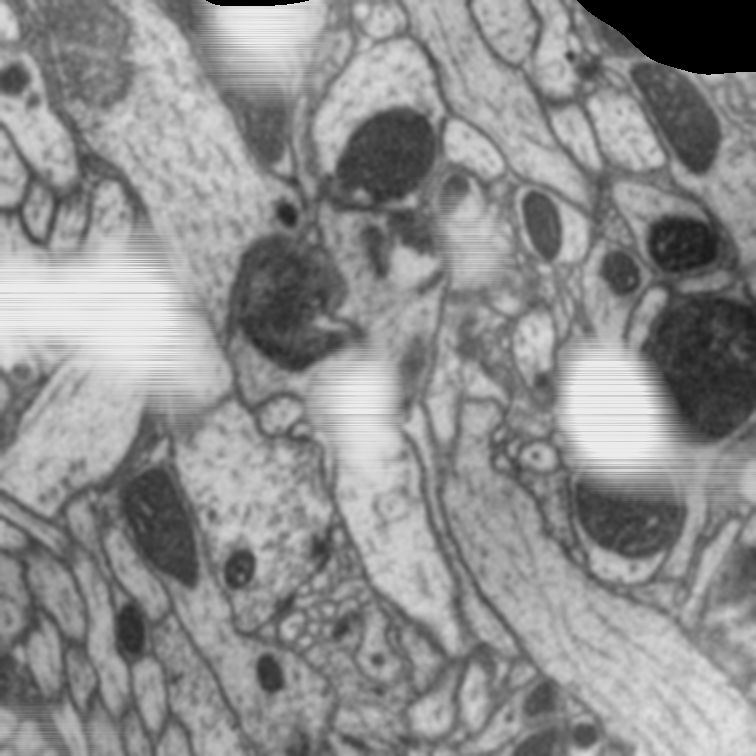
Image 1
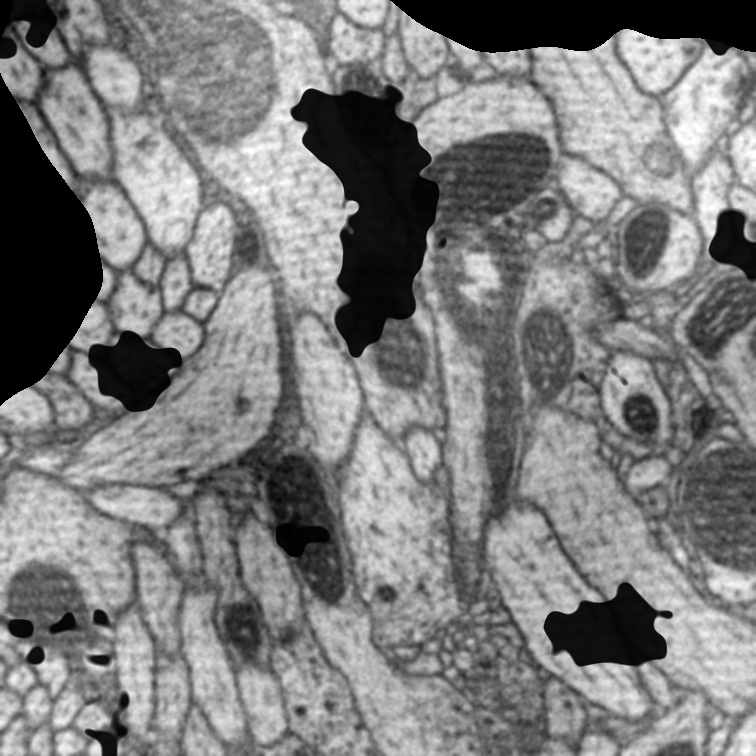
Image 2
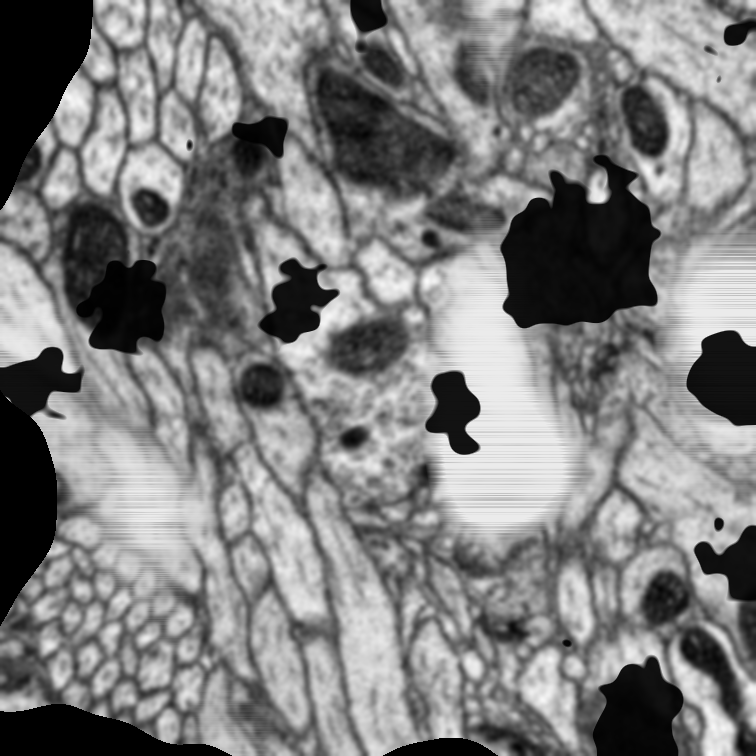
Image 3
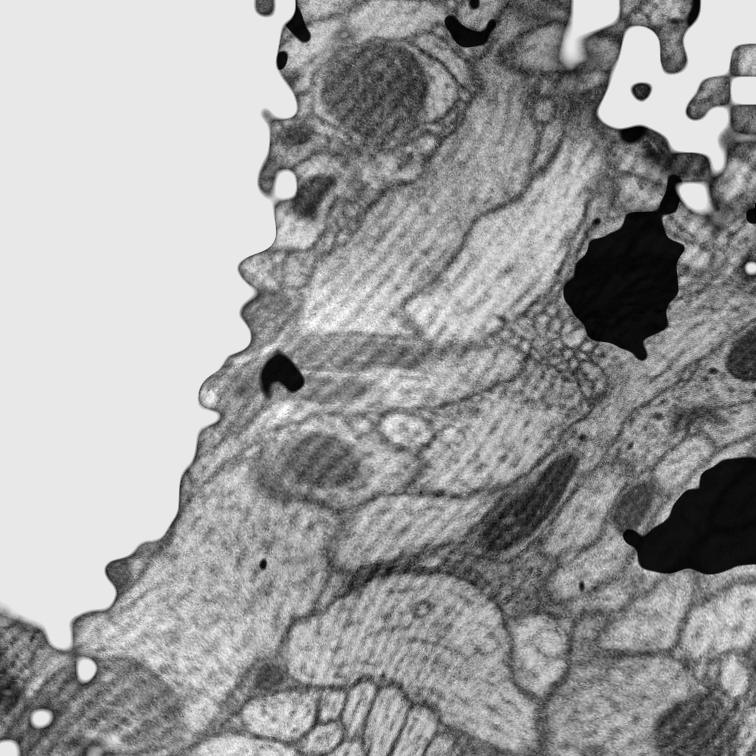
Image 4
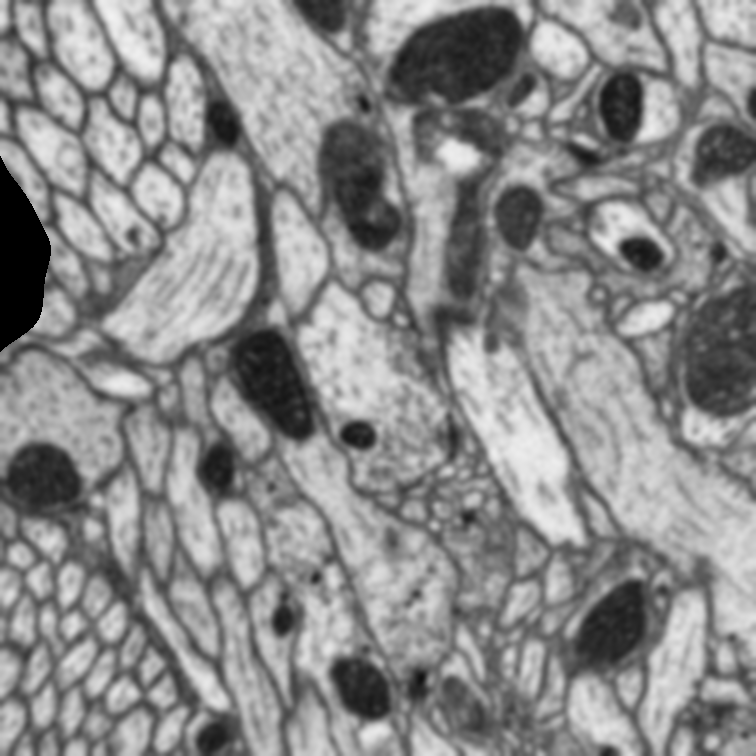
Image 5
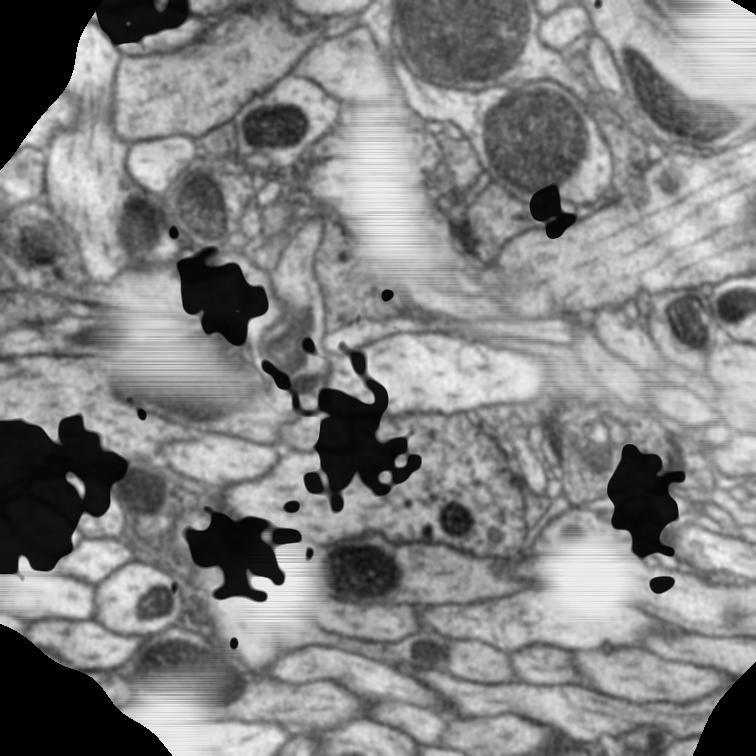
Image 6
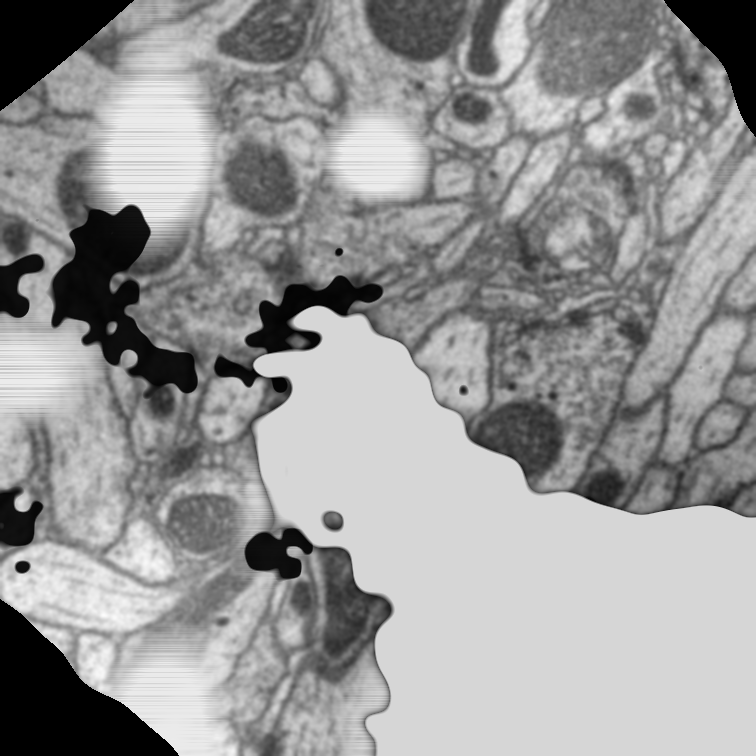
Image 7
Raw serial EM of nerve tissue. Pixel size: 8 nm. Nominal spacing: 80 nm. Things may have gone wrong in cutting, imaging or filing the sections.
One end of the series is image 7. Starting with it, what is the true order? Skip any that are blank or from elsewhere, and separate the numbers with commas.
7, 3, 6, 1, 5, 2, 4

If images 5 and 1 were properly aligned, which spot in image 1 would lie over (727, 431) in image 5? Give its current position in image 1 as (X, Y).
(636, 575)

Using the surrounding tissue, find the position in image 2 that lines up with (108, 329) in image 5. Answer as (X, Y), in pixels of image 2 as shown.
(102, 447)

